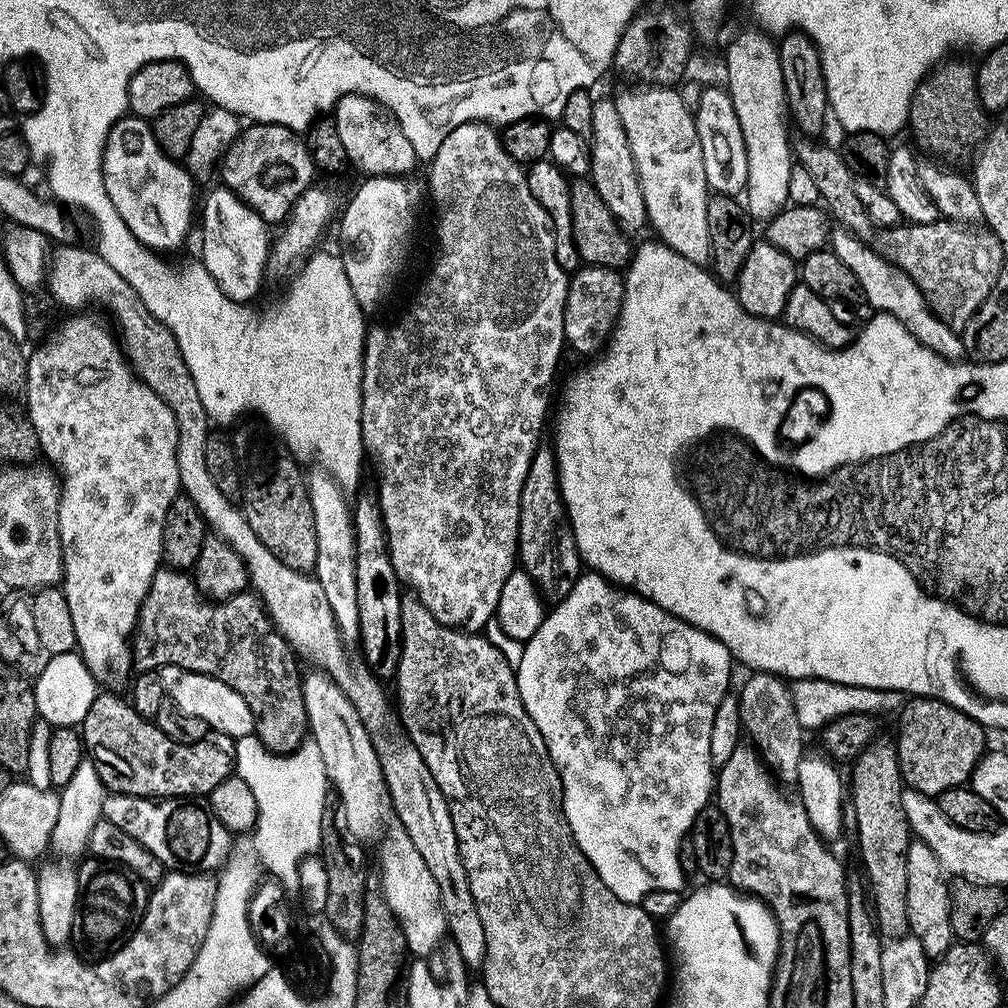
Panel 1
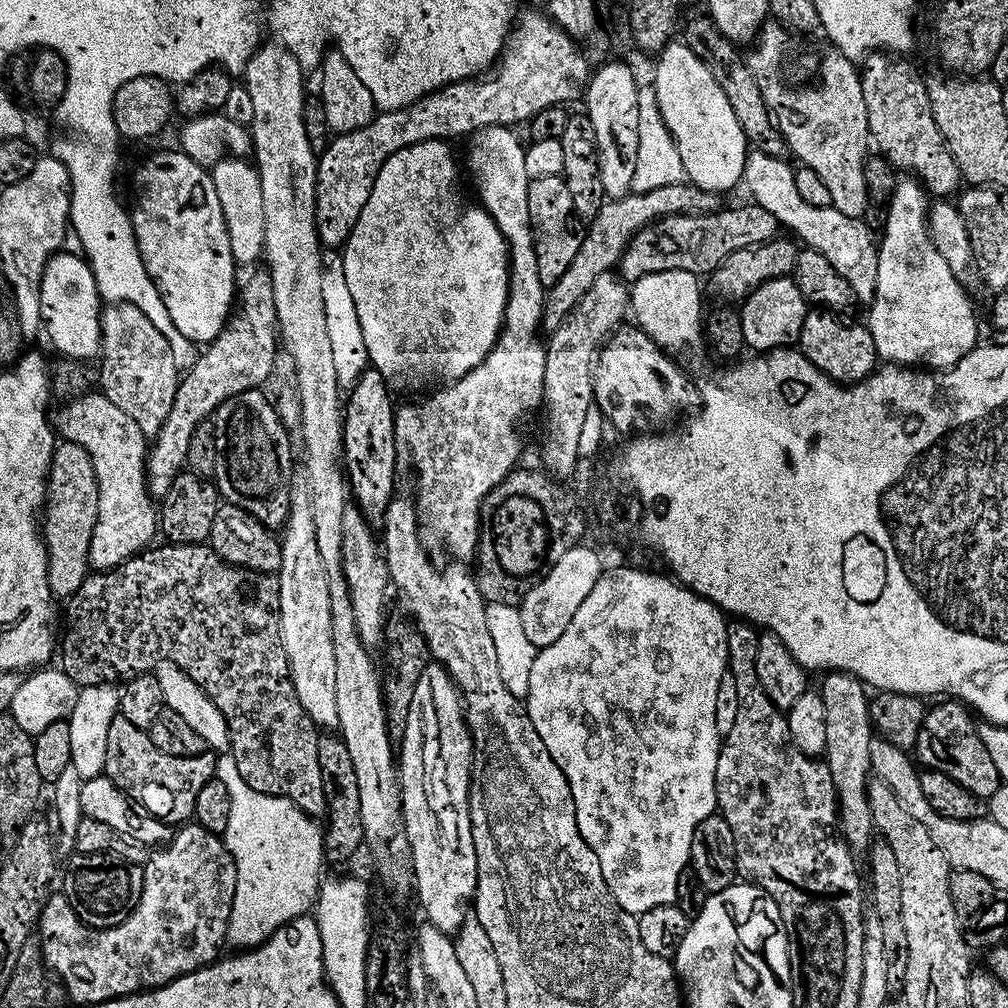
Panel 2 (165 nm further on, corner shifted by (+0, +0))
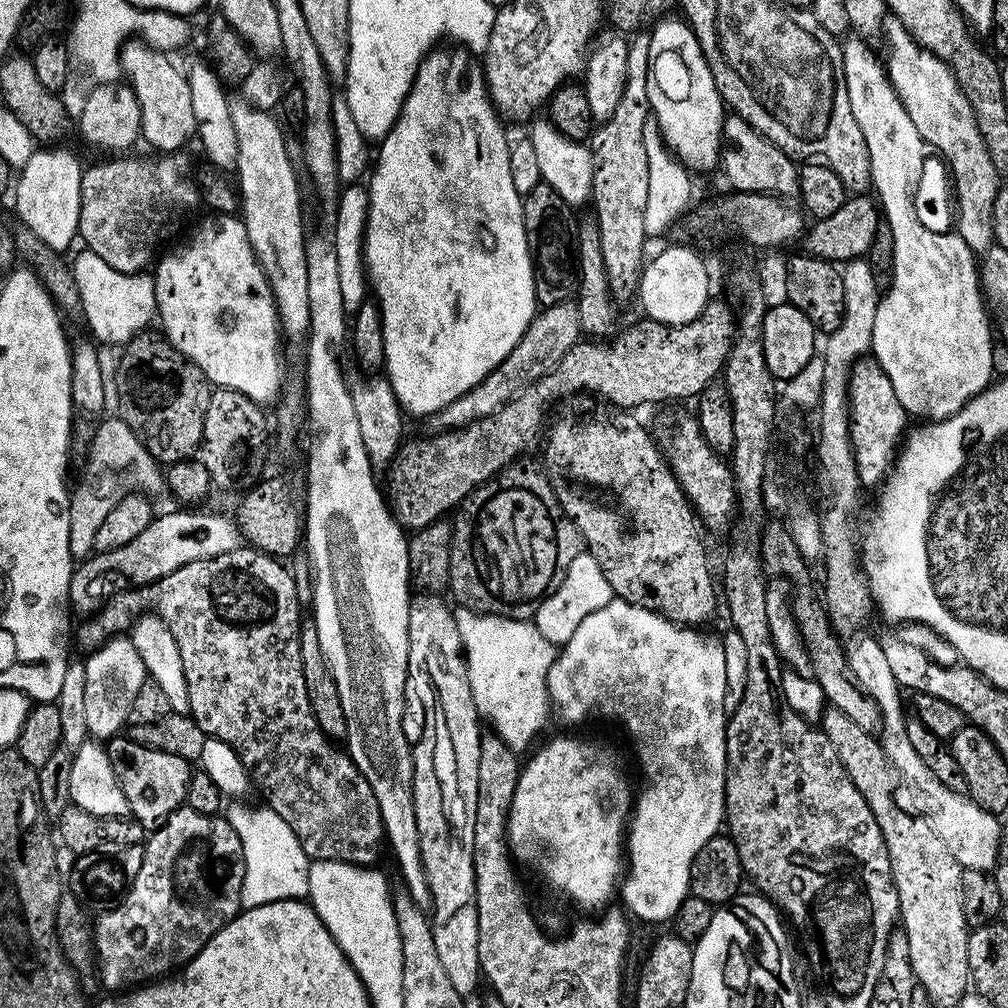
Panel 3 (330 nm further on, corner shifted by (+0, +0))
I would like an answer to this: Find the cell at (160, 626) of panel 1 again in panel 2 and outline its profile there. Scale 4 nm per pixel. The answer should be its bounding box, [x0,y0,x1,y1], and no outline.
[58,543,326,818]

